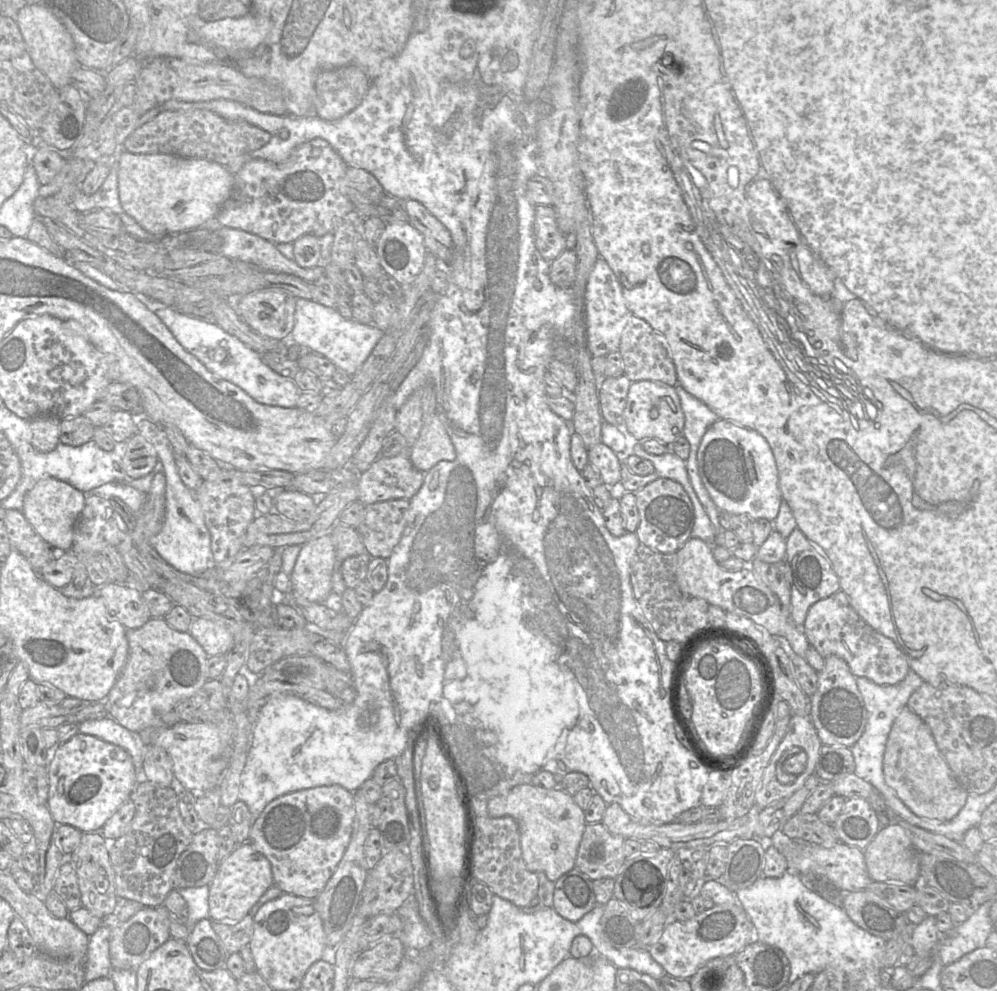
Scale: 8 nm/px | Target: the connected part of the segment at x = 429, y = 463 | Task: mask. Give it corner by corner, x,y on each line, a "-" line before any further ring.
436,412
423,421
409,457
414,467
425,473
442,460
455,459
455,448

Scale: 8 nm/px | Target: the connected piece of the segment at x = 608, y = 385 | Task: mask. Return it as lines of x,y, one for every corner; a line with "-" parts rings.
625,376
599,378
598,398
603,421
623,423
623,412
631,381

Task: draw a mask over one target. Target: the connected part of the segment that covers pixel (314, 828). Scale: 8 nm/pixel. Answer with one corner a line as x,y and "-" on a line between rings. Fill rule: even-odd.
339,785
299,790
268,803
251,826
248,840
269,860
274,884
283,893
315,900
346,851
354,816
354,792

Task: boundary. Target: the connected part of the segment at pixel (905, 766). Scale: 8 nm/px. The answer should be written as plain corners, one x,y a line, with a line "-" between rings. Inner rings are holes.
908,707
901,711
892,725
884,753
883,773
886,783
919,817
949,821
967,799
968,792
943,758
930,728

